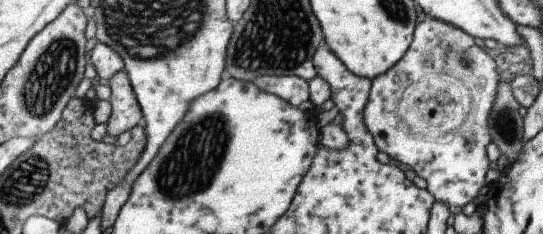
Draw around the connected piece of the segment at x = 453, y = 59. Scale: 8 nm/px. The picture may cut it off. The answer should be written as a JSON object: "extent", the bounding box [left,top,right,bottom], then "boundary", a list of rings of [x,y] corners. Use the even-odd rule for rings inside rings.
{"extent":[361,18,499,215],"boundary":[[[426,18],[424,21],[416,23],[412,40],[406,52],[388,70],[372,78],[371,87],[361,114],[365,129],[370,133],[376,148],[380,152],[384,152],[389,160],[400,162],[403,168],[412,168],[415,175],[420,176],[426,182],[426,190],[433,196],[433,200],[445,202],[453,215],[460,213],[460,208],[467,202],[473,202],[478,189],[485,184],[484,174],[490,166],[486,157],[486,145],[491,141],[487,122],[497,91],[499,77],[492,58],[484,48],[481,50],[476,46],[472,39],[471,36],[462,32],[459,28],[454,28],[436,19]],[[436,62],[438,62],[440,72],[446,72],[450,76],[454,74],[454,78],[458,78],[470,90],[472,110],[470,110],[468,118],[454,132],[450,132],[442,138],[422,138],[422,136],[416,136],[416,134],[408,132],[408,128],[400,126],[400,120],[398,120],[398,114],[396,114],[396,105],[400,100],[400,93],[410,84],[410,76],[416,74],[416,72],[422,74],[422,70],[426,70],[426,72],[434,70],[436,72]]]}

